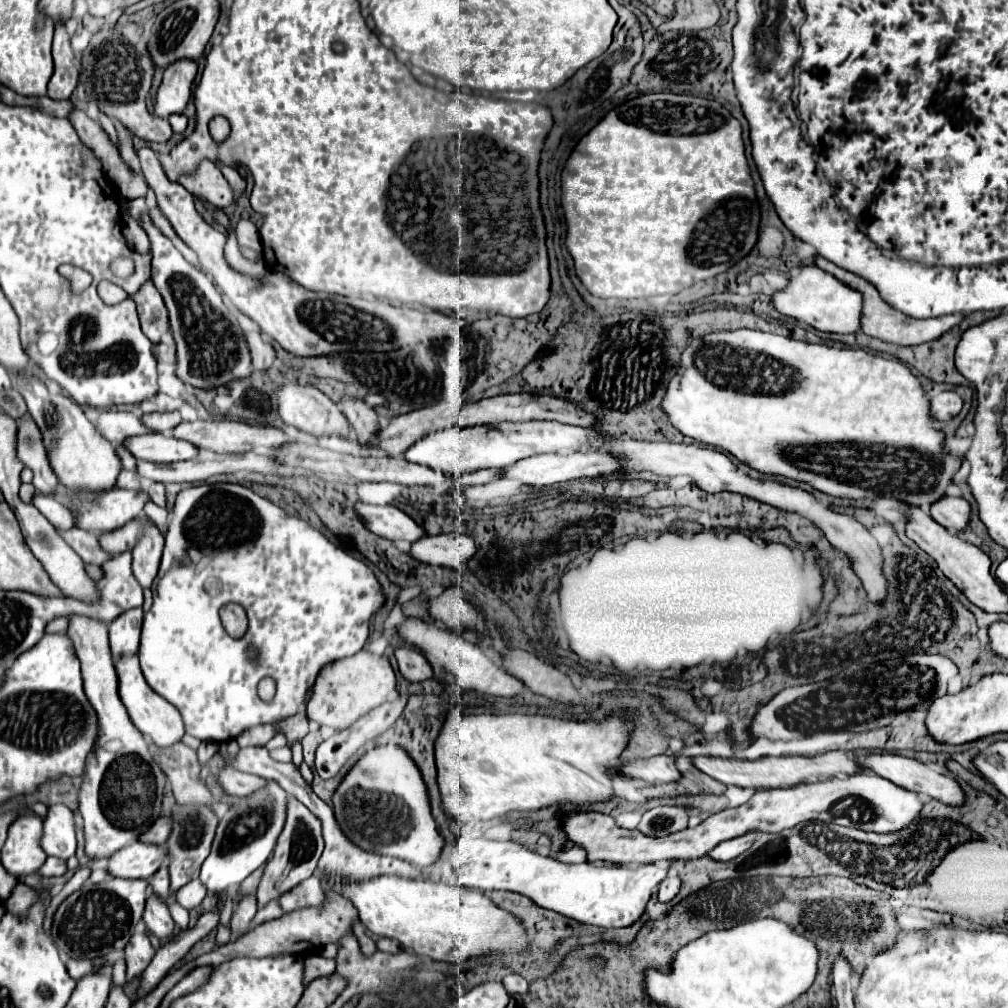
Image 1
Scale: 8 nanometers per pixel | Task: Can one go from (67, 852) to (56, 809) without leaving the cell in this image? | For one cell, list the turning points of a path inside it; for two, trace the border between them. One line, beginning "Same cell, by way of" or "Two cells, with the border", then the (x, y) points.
Same cell, by way of (70, 849)

